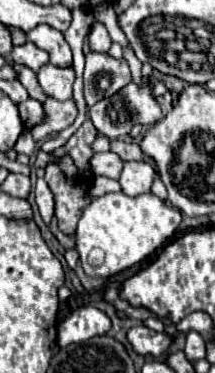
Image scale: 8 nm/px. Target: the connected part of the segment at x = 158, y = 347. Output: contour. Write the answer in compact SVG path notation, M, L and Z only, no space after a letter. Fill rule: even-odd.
M146 325L132 327L126 337L132 343L132 349L142 357L158 357L170 345L170 339L166 333L156 333Z

